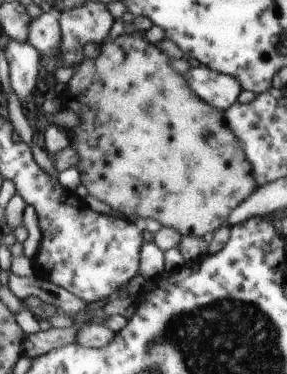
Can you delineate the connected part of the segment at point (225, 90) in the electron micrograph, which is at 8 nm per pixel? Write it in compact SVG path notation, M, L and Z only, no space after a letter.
M209 67L191 68L184 76L199 98L220 111L230 111L245 91L240 79Z

